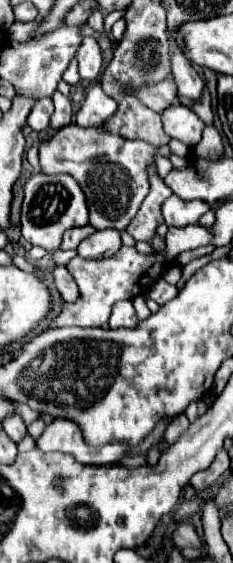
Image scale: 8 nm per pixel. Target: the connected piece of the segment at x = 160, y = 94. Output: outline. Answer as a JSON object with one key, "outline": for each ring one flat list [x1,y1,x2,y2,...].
{"outline":[[168,77,166,81,160,81,156,85,126,89,126,93,138,97,144,105,148,105,156,113,162,113,166,107,170,107,178,101,178,89,176,89,172,77]]}

